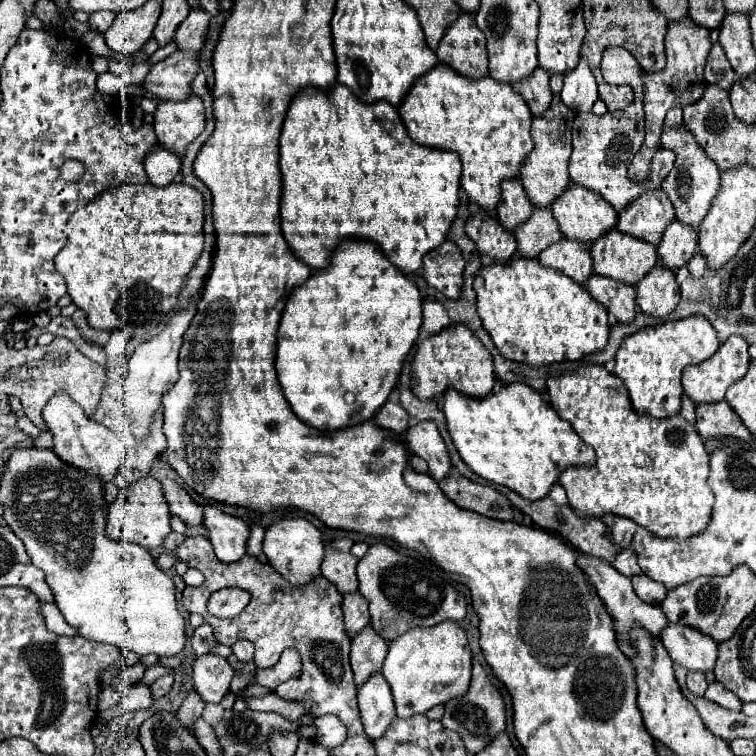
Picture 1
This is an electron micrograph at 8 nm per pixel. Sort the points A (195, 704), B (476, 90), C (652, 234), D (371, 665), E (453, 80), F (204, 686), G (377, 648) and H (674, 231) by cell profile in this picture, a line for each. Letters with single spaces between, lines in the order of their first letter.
A
B E
C
D G
F
H

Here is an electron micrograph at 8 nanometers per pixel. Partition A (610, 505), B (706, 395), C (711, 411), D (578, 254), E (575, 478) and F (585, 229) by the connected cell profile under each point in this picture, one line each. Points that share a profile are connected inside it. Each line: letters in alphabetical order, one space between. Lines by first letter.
A E
B
C
D
F

